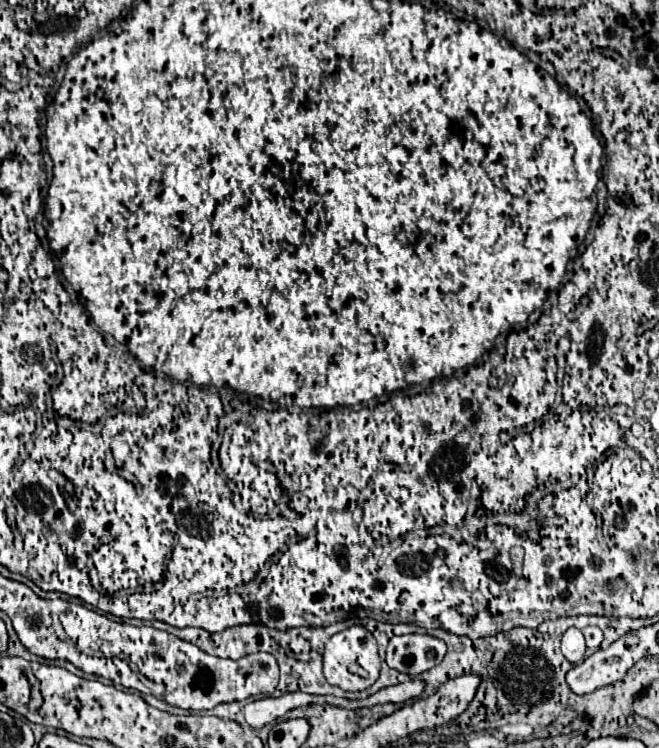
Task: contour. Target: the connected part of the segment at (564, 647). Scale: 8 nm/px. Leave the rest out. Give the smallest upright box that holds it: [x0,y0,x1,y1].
[561,628,585,664]

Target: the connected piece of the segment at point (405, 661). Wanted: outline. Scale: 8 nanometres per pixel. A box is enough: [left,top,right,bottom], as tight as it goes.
[387,634,445,678]

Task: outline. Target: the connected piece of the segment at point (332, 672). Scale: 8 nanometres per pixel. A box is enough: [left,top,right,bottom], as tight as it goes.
[323,626,379,692]

